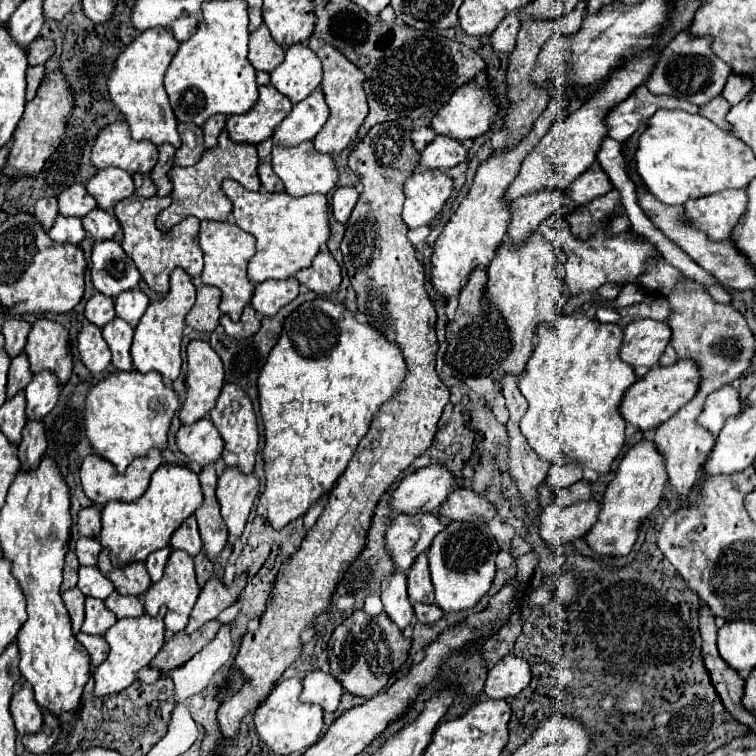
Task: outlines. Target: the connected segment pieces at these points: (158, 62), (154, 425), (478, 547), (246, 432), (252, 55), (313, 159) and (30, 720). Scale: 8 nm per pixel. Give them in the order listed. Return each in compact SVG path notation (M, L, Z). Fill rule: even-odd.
M155 27L143 31L115 61L115 67L107 79L107 91L113 105L123 113L135 141L151 141L153 145L171 143L175 149L181 145L177 121L163 89L163 77L173 55L177 53L177 47L179 43L171 37L171 33L167 33L167 29Z
M157 371L113 373L95 383L85 397L85 437L95 455L107 459L119 473L123 473L127 465L135 457L147 453L147 449L167 447L167 431L177 409L177 393L163 383L163 377Z
M451 521L429 547L429 571L435 587L435 603L443 611L473 609L489 591L495 577L499 545L483 521Z
M225 383L221 389L221 395L217 397L215 407L209 411L209 419L219 429L221 437L225 441L225 447L221 453L225 467L235 467L243 475L249 475L255 465L255 455L257 455L257 447L259 447L259 433L257 433L257 419L253 413L253 405L251 405L249 397L245 395L245 391L233 383Z
M261 25L257 31L249 35L247 59L255 67L255 71L271 73L277 65L281 65L283 57L285 57L285 49L271 39L269 29L265 25Z
M313 141L301 143L295 149L273 147L271 165L273 165L273 171L277 173L277 177L283 181L285 193L291 195L291 197L303 197L303 195L309 195L309 193L323 193L323 195L327 195L337 185L337 179L339 179L339 171L335 167L331 155L319 153L313 147Z
M23 685L13 697L11 697L11 717L15 721L15 729L19 735L37 733L43 725L43 713L37 701L33 699L33 689L29 685Z

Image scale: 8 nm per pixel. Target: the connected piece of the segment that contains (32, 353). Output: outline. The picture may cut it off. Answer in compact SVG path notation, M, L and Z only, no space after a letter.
M37 319L29 331L23 353L29 359L31 373L53 371L59 383L67 383L73 363L69 353L69 335L67 331L49 319Z

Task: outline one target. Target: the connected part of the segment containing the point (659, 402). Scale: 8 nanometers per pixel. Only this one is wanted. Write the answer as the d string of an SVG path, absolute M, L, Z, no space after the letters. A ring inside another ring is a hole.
M679 359L675 365L669 367L655 365L643 379L639 379L629 387L621 403L621 413L627 423L639 427L641 431L655 429L695 397L695 393L699 391L699 383L701 383L701 373L693 359Z

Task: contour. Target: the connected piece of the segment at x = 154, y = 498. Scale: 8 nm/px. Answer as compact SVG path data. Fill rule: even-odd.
M163 463L151 475L151 483L149 483L149 487L141 499L137 499L133 503L109 501L103 505L99 541L103 547L109 549L109 559L115 567L125 567L129 563L145 561L149 553L167 547L169 539L171 539L173 549L187 551L193 557L201 551L201 537L199 537L197 521L193 517L195 509L201 503L203 503L203 493L201 493L197 473L193 473L181 465Z

